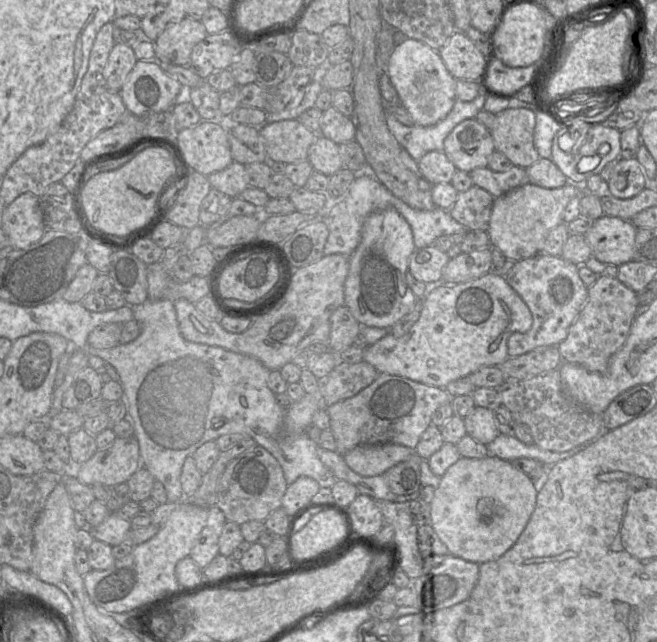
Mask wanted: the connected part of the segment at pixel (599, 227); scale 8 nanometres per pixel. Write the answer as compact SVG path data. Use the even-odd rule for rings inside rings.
M603 215L584 236L592 257L604 264L620 266L633 260L637 230L630 220Z

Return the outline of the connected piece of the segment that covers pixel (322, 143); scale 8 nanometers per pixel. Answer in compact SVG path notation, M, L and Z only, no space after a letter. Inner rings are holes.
M318 134L308 150L307 160L314 170L331 176L343 168L339 146L334 141Z

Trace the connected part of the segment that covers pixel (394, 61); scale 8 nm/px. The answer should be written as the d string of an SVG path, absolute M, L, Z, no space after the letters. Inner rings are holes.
M408 38L396 45L387 59L387 74L400 97L401 105L409 112L415 125L430 126L444 119L457 100L456 79L447 70L439 52L422 41Z

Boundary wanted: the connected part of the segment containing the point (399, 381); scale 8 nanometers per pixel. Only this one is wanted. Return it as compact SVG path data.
M380 373L366 388L351 398L326 407L330 418L330 430L336 441L336 452L344 455L359 445L393 443L415 449L421 434L431 425L436 409L451 403L452 396L445 388L432 387L405 377Z

